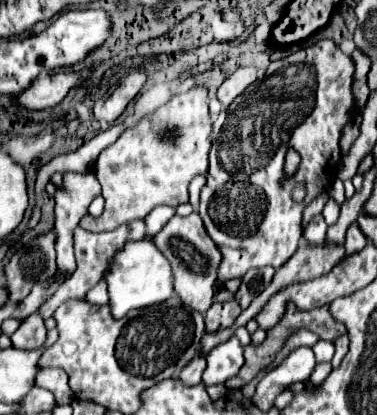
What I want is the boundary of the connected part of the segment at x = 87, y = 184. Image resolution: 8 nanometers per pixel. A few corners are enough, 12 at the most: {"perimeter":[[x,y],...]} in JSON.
{"perimeter":[[94,172],[64,174],[54,200],[56,280],[76,270],[72,230],[100,194]]}

